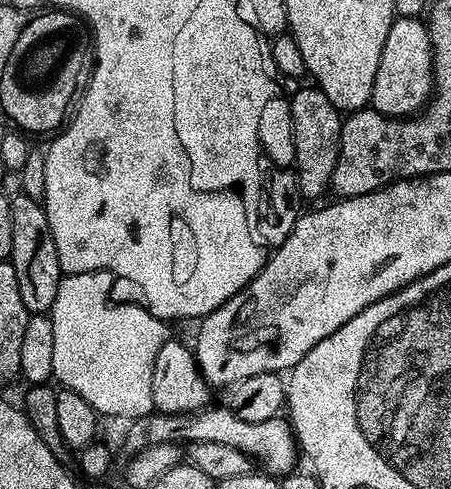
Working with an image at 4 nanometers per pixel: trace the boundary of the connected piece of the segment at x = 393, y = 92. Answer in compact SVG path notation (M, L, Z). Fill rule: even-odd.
M399 16L388 30L388 38L384 38L384 50L380 50L380 66L376 66L369 107L385 116L410 118L430 103L433 90L434 51L430 29L417 16Z

